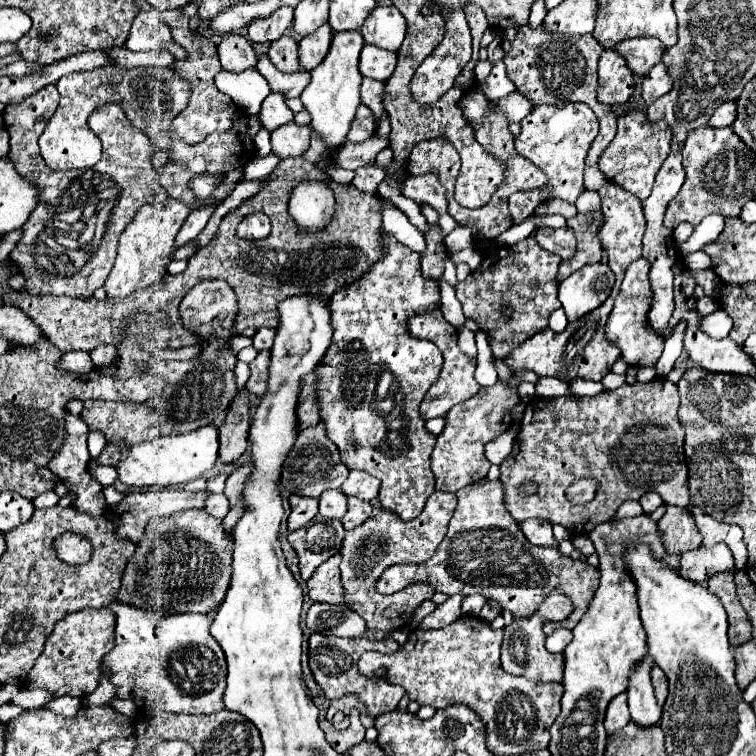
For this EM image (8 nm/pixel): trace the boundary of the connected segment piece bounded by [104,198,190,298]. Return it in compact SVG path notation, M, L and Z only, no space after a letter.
M174 198L168 200L168 206L164 210L158 210L154 204L140 208L134 222L120 236L116 262L104 284L108 298L126 298L134 290L148 288L150 284L154 284L156 280L160 280L166 274L170 254L176 250L174 238L188 214L190 214L190 208Z

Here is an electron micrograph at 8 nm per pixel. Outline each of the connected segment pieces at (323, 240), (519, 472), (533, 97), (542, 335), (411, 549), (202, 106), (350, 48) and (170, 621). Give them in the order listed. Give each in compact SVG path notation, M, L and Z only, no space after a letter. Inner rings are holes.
M302 156L282 160L268 176L266 186L254 198L246 200L236 212L224 218L216 240L188 260L188 266L192 268L192 284L206 278L222 278L234 288L240 308L234 326L238 334L246 328L276 328L276 304L280 300L308 292L308 288L320 288L324 296L332 296L332 292L360 280L360 276L364 276L364 272L380 260L384 200L378 194L360 192L354 184L332 182L332 192L336 192L336 216L332 216L332 224L328 224L328 228L322 228L312 236L308 236L308 232L296 232L296 224L292 224L292 218L288 216L288 196L300 180L320 180L322 176L324 172ZM252 212L264 212L270 218L272 232L264 240L244 240L236 236L240 220L244 214L248 216Z
M656 376L652 382L638 382L636 386L624 384L616 390L606 390L596 398L584 396L582 400L572 398L538 398L538 402L532 408L532 414L524 414L522 418L522 430L516 438L516 446L512 454L500 464L500 482L504 486L504 504L512 518L516 522L522 522L526 518L544 518L552 524L562 524L572 534L586 534L592 526L608 522L614 518L618 506L626 500L640 500L640 496L648 490L658 492L664 504L688 508L688 512L694 516L696 526L702 534L702 546L710 548L718 542L728 544L728 548L734 554L734 566L736 570L742 570L746 564L746 544L742 542L742 528L736 524L722 524L708 516L702 508L692 504L692 496L688 492L688 466L686 466L686 454L684 454L684 428L678 420L678 388L666 378ZM582 476L594 476L600 482L600 494L590 502L582 506L574 506L566 500L564 490ZM524 482L536 482L536 492L526 494L520 490Z
M528 24L520 28L508 28L502 40L504 64L510 82L514 82L516 90L524 94L534 106L540 104L560 104L560 102L584 102L596 112L600 122L600 134L596 136L584 168L584 186L586 190L598 190L608 180L598 170L598 158L604 148L616 136L616 114L612 106L600 104L596 98L598 88L598 58L602 54L602 46L596 42L592 34L584 36L560 36L558 32L544 32L542 26L532 30Z
M616 288L612 292L612 296L600 308L596 308L596 312L588 312L588 316L582 316L580 320L568 322L566 330L560 334L556 334L548 328L544 332L538 332L536 336L524 340L524 344L516 346L506 356L504 362L508 364L508 368L532 370L538 376L554 376L560 380L584 378L584 380L600 382L612 370L612 364L620 358L620 348L614 348L614 344L608 342L606 332L604 332L608 314L614 306L614 298L616 298Z
M434 492L422 510L422 514L414 520L402 520L398 514L382 510L380 514L368 518L362 526L346 532L342 542L342 562L340 562L340 582L344 588L344 598L348 600L346 608L358 612L368 624L368 640L384 640L390 632L408 626L414 610L434 596L434 588L430 584L410 584L408 588L382 596L376 590L376 580L380 574L394 566L406 562L426 562L438 544L444 540L448 530L448 520L456 508L456 496L448 492Z
M188 18L184 20L168 20L170 28L172 28L172 38L174 42L178 42L186 52L188 52L188 60L174 62L174 70L190 82L192 86L192 96L190 96L190 104L184 112L180 112L176 116L176 120L172 122L170 134L174 138L180 138L188 144L198 144L202 142L206 136L210 136L212 132L218 130L228 130L232 126L232 116L238 112L238 108L234 106L234 102L222 94L216 86L214 86L214 74L222 70L220 62L218 62L218 54L216 54L216 44L208 38L202 38L198 32L192 32L188 26Z
M358 30L334 32L330 52L322 60L322 64L310 72L312 82L304 88L300 96L300 100L304 102L304 108L312 116L310 128L318 132L330 146L340 146L346 140L350 122L356 114L356 108L360 106L362 74L358 72L358 58L360 58L362 46L364 46L364 38Z
M112 602L116 614L116 646L104 656L120 698L130 698L138 708L158 708L182 714L212 714L224 708L226 658L210 634L212 616L174 614L160 618L150 610L138 610Z

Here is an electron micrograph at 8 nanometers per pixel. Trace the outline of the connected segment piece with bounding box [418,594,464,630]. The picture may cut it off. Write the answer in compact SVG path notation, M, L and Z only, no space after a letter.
M454 594L450 596L444 604L440 604L432 614L424 616L422 622L418 624L420 630L436 630L436 628L442 628L450 622L454 622L458 616L462 616L462 610L460 610L460 604L462 604L464 596L462 594Z

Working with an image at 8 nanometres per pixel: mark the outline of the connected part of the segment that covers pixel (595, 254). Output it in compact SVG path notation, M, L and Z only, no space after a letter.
M592 212L592 214L578 214L574 218L568 218L566 224L574 230L576 240L578 240L578 250L574 254L574 258L570 260L562 260L560 262L560 270L558 270L558 280L562 282L564 278L568 278L572 272L580 270L586 264L594 264L600 262L602 258L602 244L600 244L600 224L604 222L604 218L600 216L600 212Z

